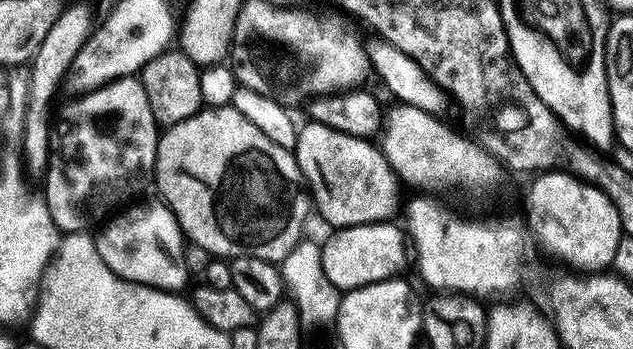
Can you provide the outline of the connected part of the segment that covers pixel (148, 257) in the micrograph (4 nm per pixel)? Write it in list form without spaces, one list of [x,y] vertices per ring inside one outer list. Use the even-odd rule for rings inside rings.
[[[160,200],[135,203],[117,213],[95,237],[96,249],[110,270],[122,279],[164,291],[181,291],[190,278],[185,268],[185,239],[180,224]],[[142,203],[142,204],[140,204]]]

